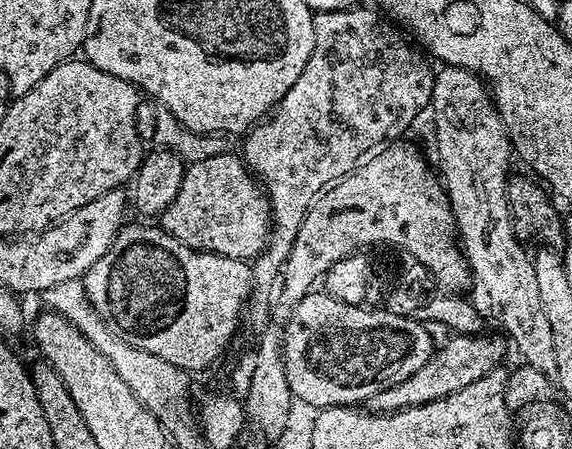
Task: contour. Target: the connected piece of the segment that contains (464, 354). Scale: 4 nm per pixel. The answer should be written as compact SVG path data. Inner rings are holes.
M453 334L448 338L449 341L445 345L438 347L433 353L433 357L427 362L423 362L423 366L419 366L419 370L415 370L415 374L411 374L411 378L403 378L403 382L399 382L395 386L387 386L387 390L379 390L379 394L371 394L367 401L368 411L378 414L386 412L402 412L404 408L414 408L415 406L423 406L427 402L435 402L439 398L443 398L447 394L455 394L455 390L463 390L463 386L471 386L471 382L475 382L479 378L486 376L488 372L492 372L494 368L502 363L501 359L505 356L505 344L507 348L507 340L504 335L485 336L486 334Z

